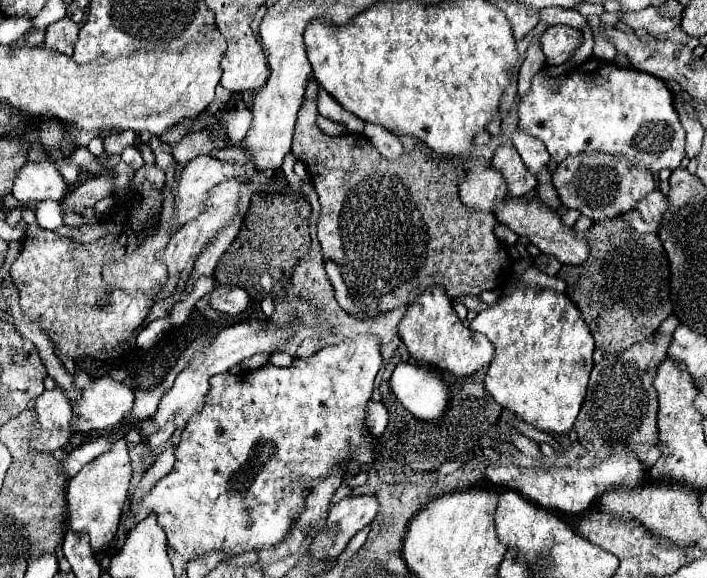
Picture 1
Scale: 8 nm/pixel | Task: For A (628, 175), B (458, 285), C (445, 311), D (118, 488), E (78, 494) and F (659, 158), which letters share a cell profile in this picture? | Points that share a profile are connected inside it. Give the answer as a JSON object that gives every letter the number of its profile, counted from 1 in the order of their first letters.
{"A":1,"B":2,"C":3,"D":4,"E":4,"F":5}

